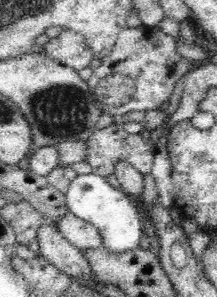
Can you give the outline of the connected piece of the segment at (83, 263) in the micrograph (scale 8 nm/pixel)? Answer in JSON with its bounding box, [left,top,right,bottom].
[36,222,95,280]

